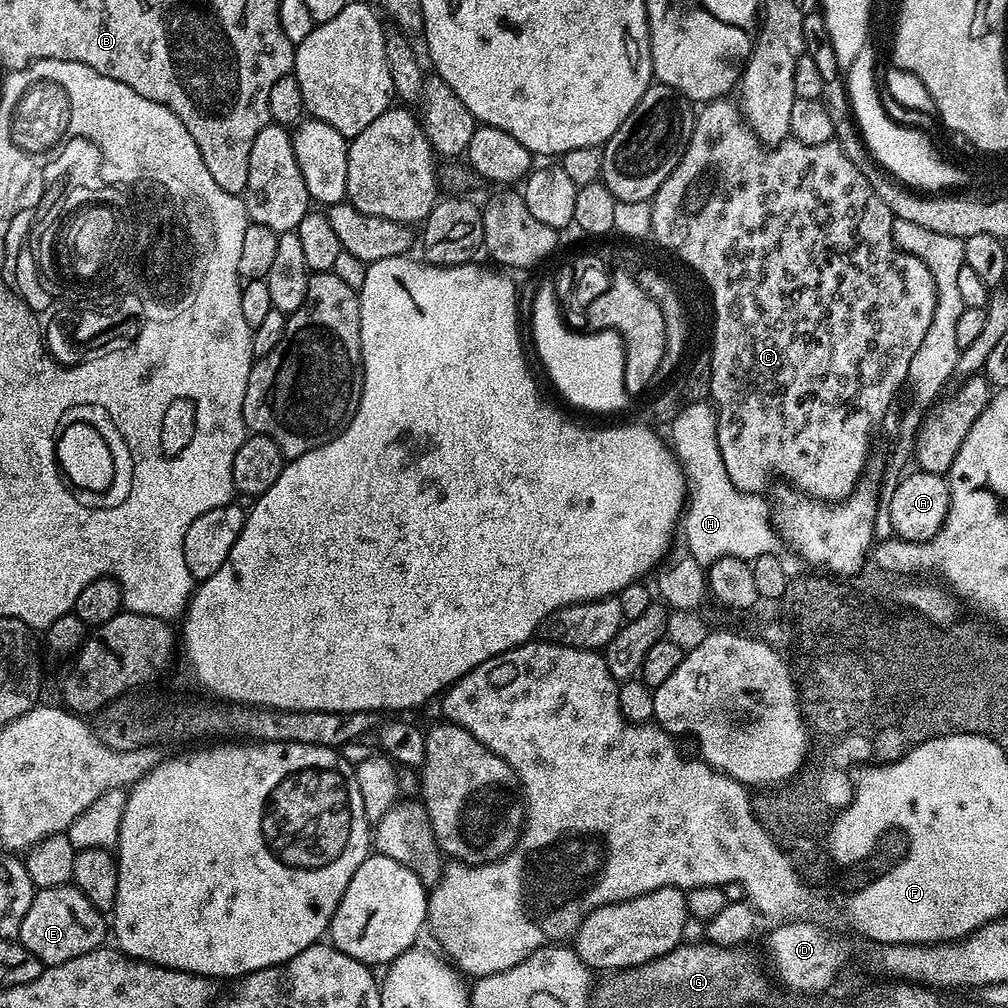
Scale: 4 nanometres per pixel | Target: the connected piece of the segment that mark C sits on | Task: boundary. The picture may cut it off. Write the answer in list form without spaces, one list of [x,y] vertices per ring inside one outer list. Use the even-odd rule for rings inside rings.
[[[735,99],[710,100],[701,108],[704,109],[701,112],[699,109],[695,113],[692,137],[678,162],[678,166],[674,166],[674,170],[668,175],[666,182],[662,182],[662,186],[650,201],[652,205],[652,230],[650,236],[651,239],[656,239],[666,251],[673,252],[682,263],[689,264],[704,279],[704,284],[708,287],[709,294],[712,295],[712,361],[706,365],[706,371],[708,374],[708,396],[716,411],[717,440],[718,446],[721,448],[722,460],[730,476],[730,481],[740,492],[767,493],[773,487],[772,479],[777,476],[780,482],[795,488],[798,492],[805,492],[813,500],[839,502],[856,491],[856,483],[860,481],[861,476],[865,475],[867,468],[864,467],[867,466],[868,455],[872,452],[872,435],[875,434],[876,427],[883,422],[884,415],[887,414],[888,407],[891,406],[892,399],[896,396],[896,391],[905,387],[908,371],[910,370],[910,361],[913,360],[914,354],[918,354],[918,346],[922,346],[922,342],[926,338],[926,330],[930,330],[930,322],[934,318],[934,306],[936,305],[934,278],[930,274],[926,262],[922,262],[908,252],[901,252],[896,247],[892,237],[892,221],[894,219],[892,211],[888,209],[886,202],[882,202],[882,198],[878,198],[878,194],[870,186],[866,174],[862,174],[862,170],[854,162],[850,162],[850,158],[842,151],[839,144],[829,142],[822,146],[806,146],[802,142],[789,138],[772,147],[762,144],[758,137],[752,133],[752,128],[744,121],[744,113],[740,111],[740,105]]]

